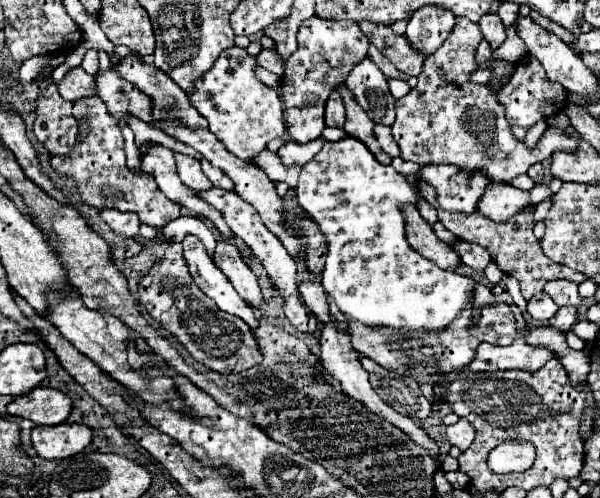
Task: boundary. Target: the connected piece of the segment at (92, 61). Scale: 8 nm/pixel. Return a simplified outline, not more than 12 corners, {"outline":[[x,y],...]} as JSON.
{"outline":[[88,49],[82,61],[86,73],[98,71],[98,51]]}

